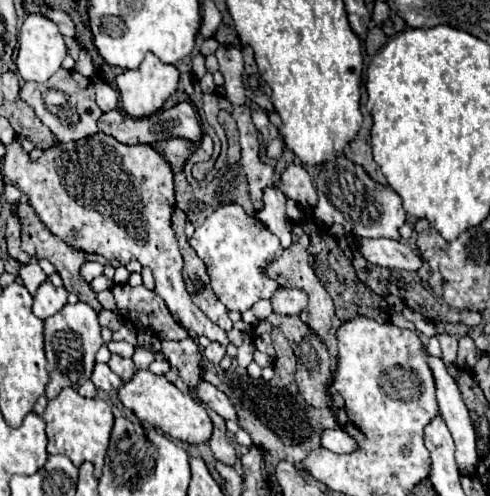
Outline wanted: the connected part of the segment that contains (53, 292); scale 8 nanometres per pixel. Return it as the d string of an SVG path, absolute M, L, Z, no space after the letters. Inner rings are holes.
M49 280L43 282L37 290L37 294L33 296L35 298L35 304L33 304L33 314L41 320L53 316L55 312L59 312L65 304L67 304L67 290L61 286L61 288L55 288Z

